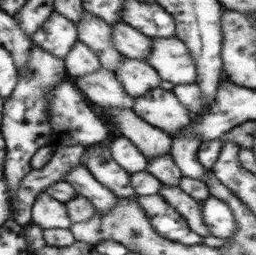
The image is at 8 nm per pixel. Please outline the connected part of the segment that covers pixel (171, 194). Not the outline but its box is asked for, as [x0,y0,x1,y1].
[159,183,212,237]

